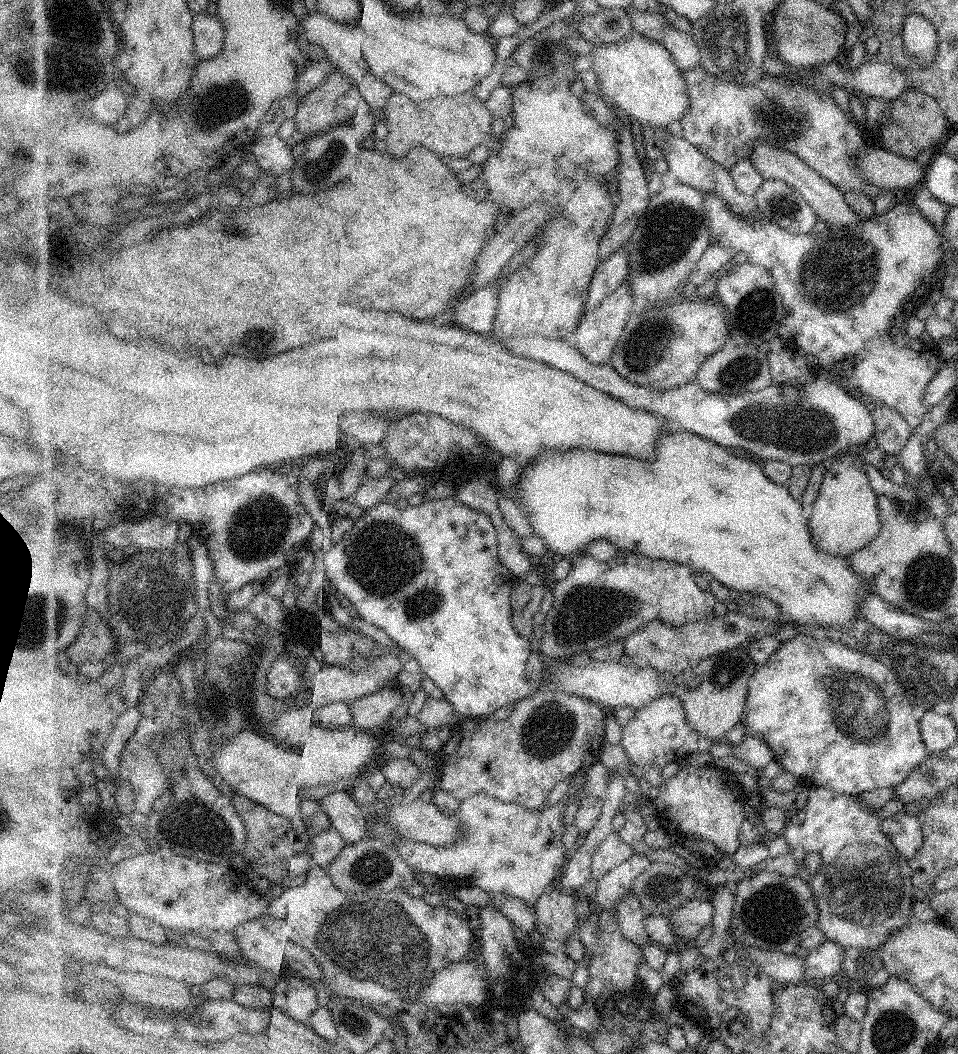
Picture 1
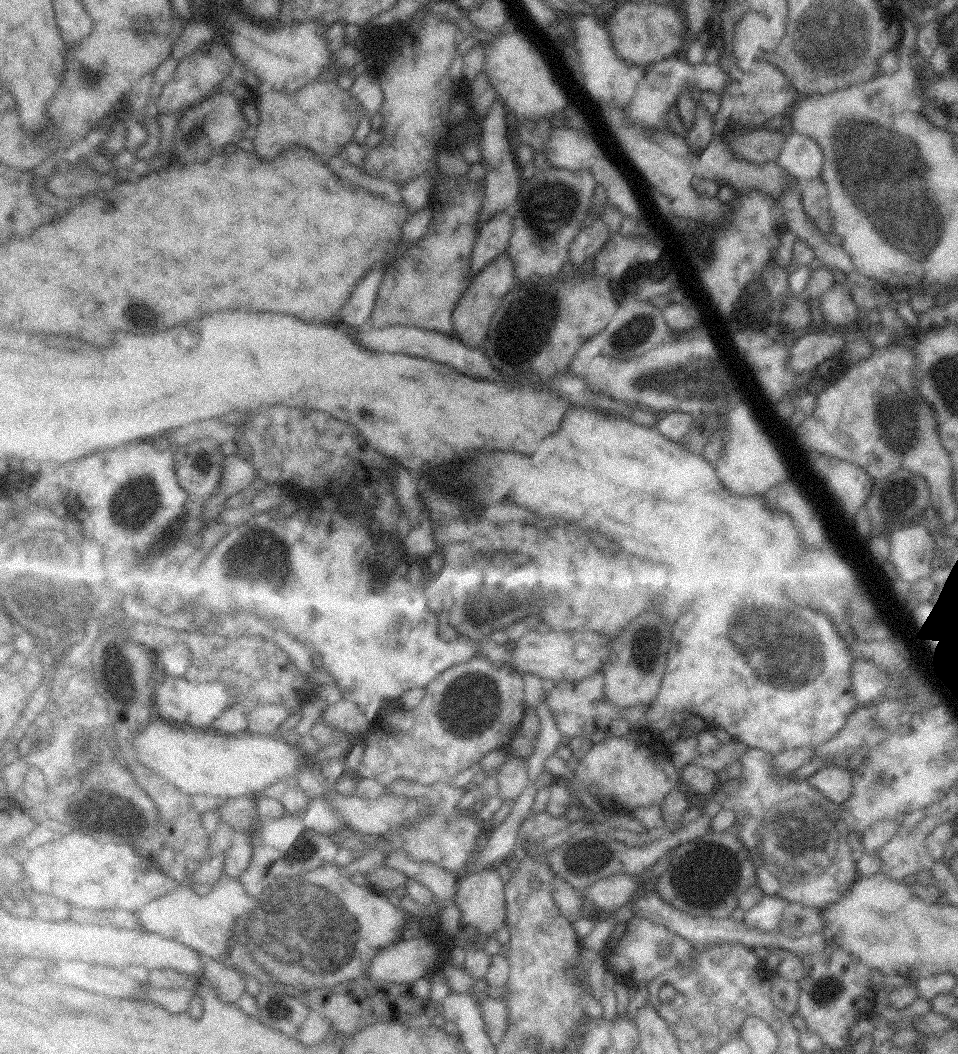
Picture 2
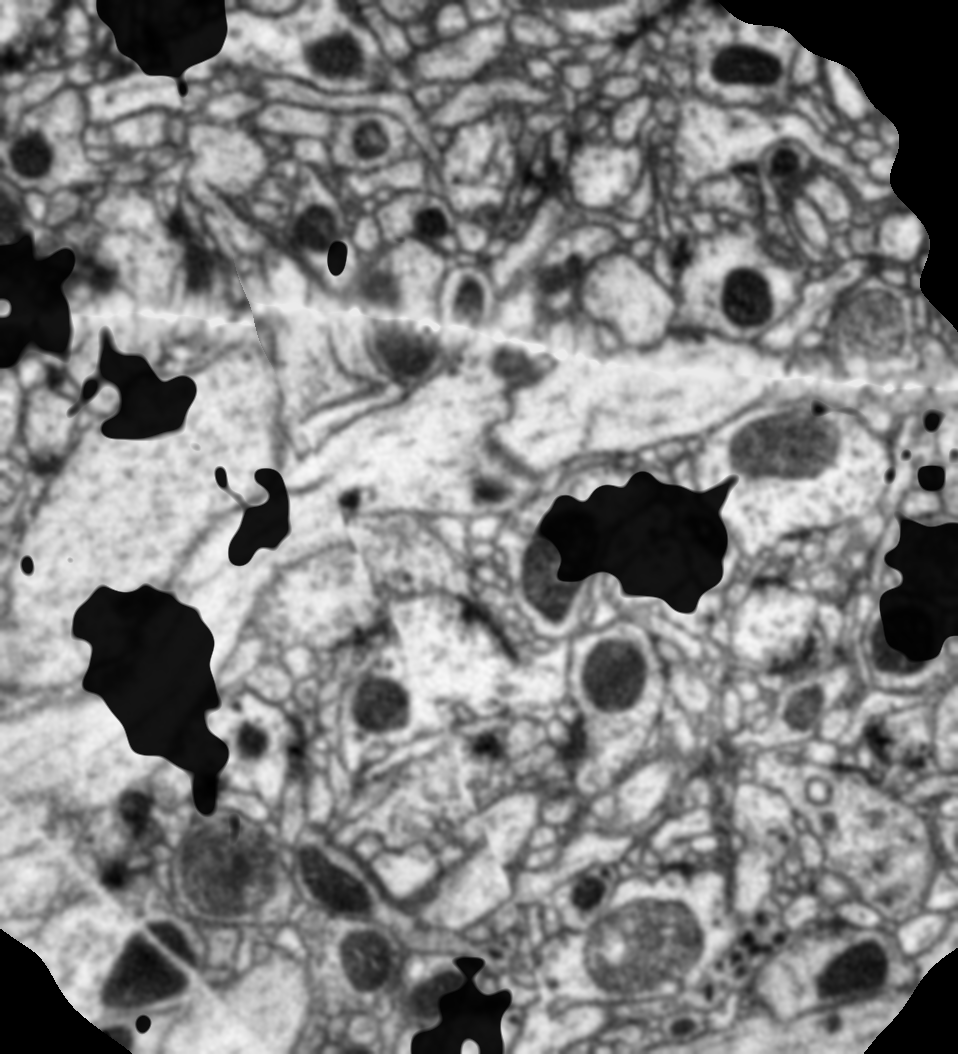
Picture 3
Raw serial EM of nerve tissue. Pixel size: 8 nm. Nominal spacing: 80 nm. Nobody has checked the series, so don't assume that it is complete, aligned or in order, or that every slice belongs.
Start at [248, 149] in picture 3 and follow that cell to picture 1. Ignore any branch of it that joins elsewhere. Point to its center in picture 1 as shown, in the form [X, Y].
[639, 77]

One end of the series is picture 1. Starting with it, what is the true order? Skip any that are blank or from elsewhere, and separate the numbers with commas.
1, 2, 3

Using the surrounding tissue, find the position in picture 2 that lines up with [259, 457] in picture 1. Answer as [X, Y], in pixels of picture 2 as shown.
[134, 431]

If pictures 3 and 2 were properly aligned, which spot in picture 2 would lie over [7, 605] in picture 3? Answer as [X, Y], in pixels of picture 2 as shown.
[54, 233]

